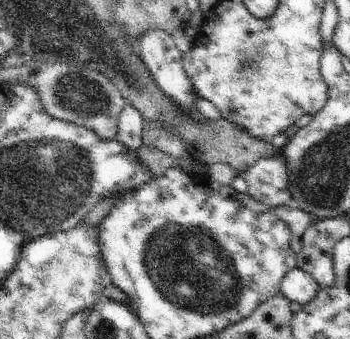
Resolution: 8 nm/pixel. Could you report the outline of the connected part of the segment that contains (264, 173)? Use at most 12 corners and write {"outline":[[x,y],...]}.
{"outline":[[277,152],[243,168],[248,194],[274,209],[291,204]]}

